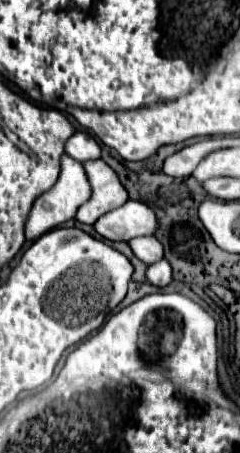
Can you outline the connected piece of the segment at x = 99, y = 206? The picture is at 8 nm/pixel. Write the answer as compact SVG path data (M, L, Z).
M100 158L82 162L82 166L90 180L92 196L86 204L82 204L82 208L78 208L76 220L82 224L94 224L102 214L122 206L128 200L128 192L120 184L116 172Z

